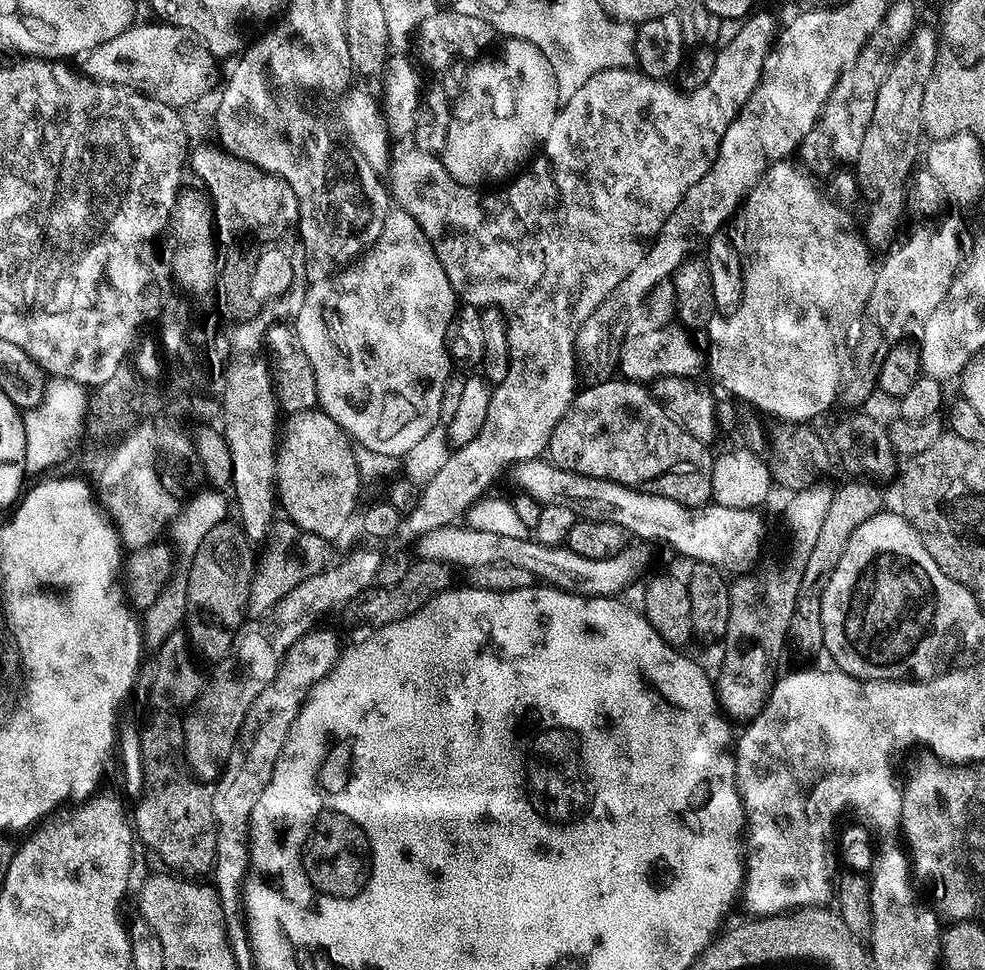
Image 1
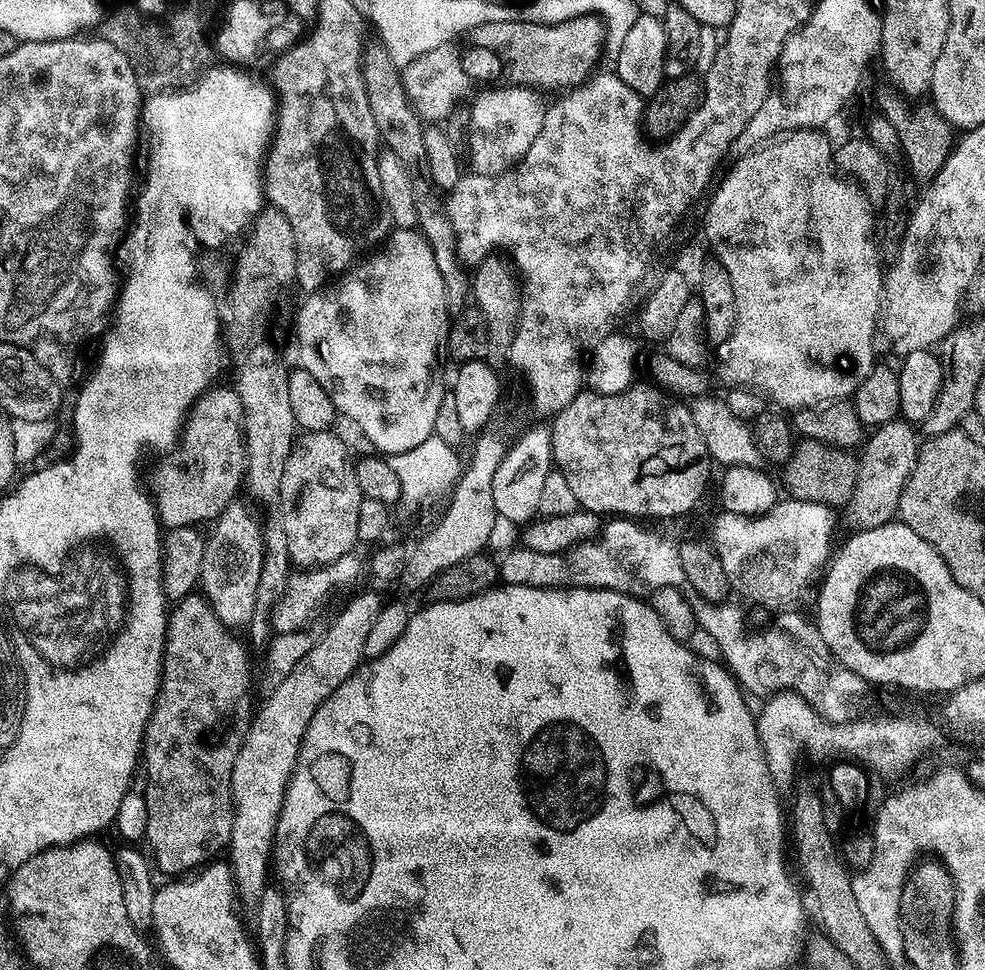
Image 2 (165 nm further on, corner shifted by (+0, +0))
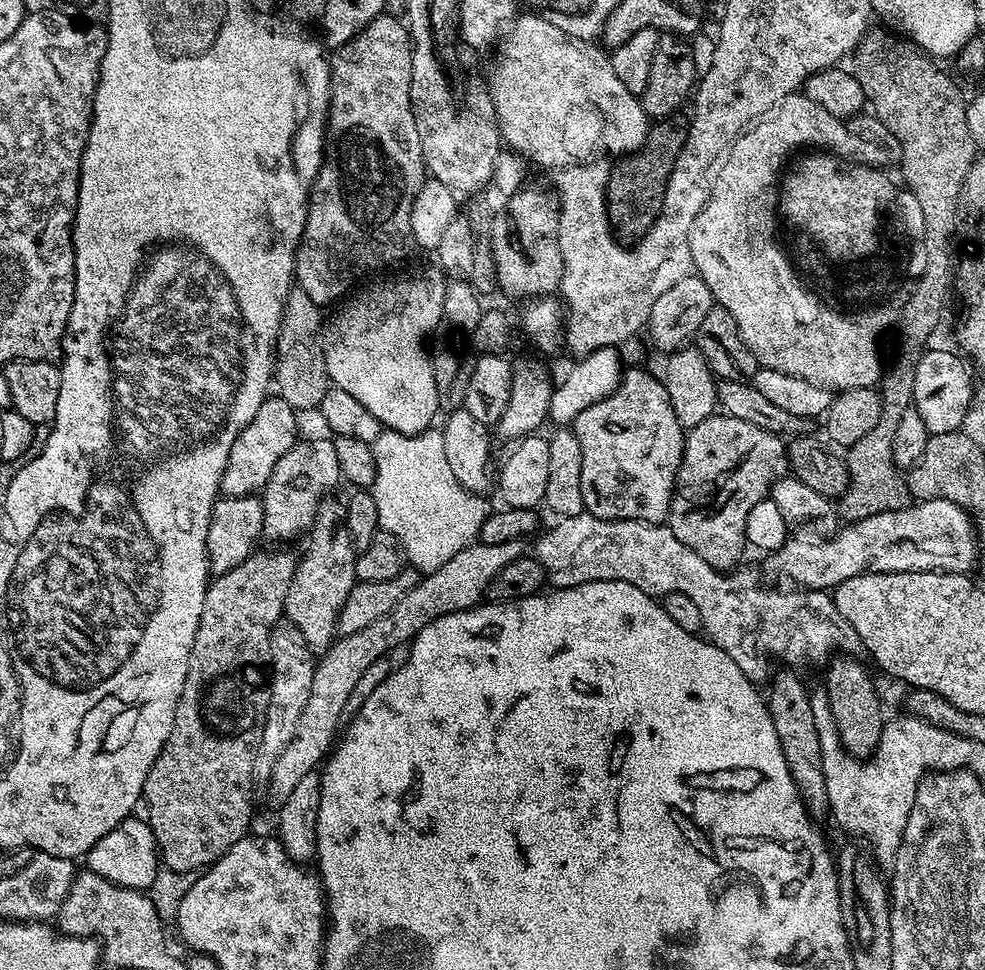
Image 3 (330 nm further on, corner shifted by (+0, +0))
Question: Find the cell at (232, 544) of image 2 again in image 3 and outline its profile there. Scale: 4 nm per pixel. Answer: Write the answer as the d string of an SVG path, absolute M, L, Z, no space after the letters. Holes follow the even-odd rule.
M301 439L289 452L282 454L282 458L278 458L274 474L270 474L270 478L264 483L263 535L290 539L300 527L303 529L309 523L310 514L315 513L325 499L324 492L330 491L336 483L341 483L341 480L335 443L331 439Z

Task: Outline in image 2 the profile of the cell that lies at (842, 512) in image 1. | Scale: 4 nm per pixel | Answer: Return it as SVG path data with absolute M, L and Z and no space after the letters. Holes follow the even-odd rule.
M897 418L880 425L863 441L858 452L858 482L854 486L850 511L861 529L877 528L883 524L893 523L900 510L902 490L908 476L916 465L918 439L911 423ZM868 440L868 441L867 441ZM864 448L864 449L863 449ZM861 451L861 452L860 452Z

